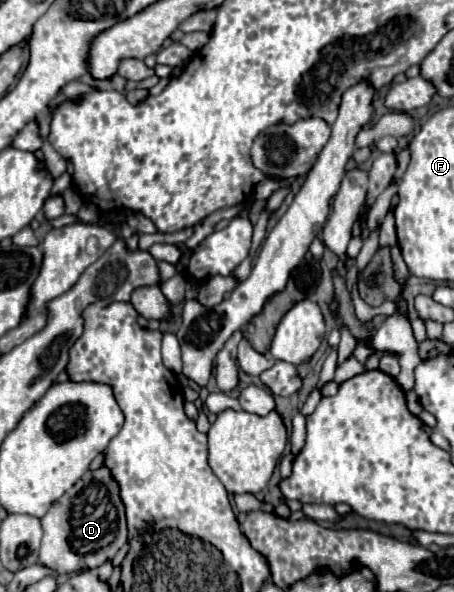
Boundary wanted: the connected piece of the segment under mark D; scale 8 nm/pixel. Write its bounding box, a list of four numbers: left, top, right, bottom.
[40,468,128,574]

